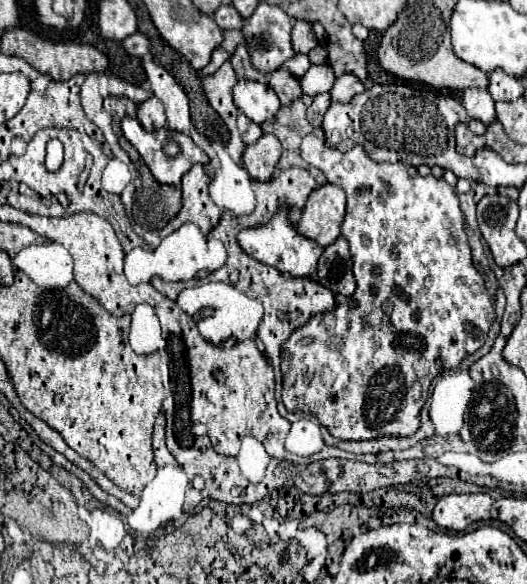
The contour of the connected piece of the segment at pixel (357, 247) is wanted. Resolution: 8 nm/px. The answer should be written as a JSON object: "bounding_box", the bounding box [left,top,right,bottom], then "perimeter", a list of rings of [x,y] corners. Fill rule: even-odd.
{"bounding_box":[281,134,495,440],"perimeter":[[[307,134],[301,144],[301,158],[309,162],[311,166],[319,168],[331,184],[339,184],[347,194],[347,214],[345,222],[341,226],[341,234],[347,238],[351,246],[351,260],[353,260],[353,274],[357,278],[357,292],[351,296],[351,304],[339,304],[333,314],[317,314],[313,316],[305,326],[297,328],[289,340],[283,344],[281,350],[281,372],[283,372],[283,404],[289,412],[305,412],[313,414],[321,426],[329,430],[333,438],[339,440],[375,440],[381,436],[411,436],[421,426],[421,408],[427,400],[427,390],[431,380],[451,368],[457,368],[459,362],[479,350],[489,334],[491,322],[495,318],[495,306],[493,300],[485,288],[483,276],[475,270],[471,260],[471,248],[465,234],[465,218],[459,206],[459,196],[455,186],[451,186],[445,178],[429,176],[407,176],[407,166],[401,162],[375,162],[367,156],[363,146],[355,146],[349,152],[339,152],[331,146],[327,146],[321,138],[315,134]]]}

